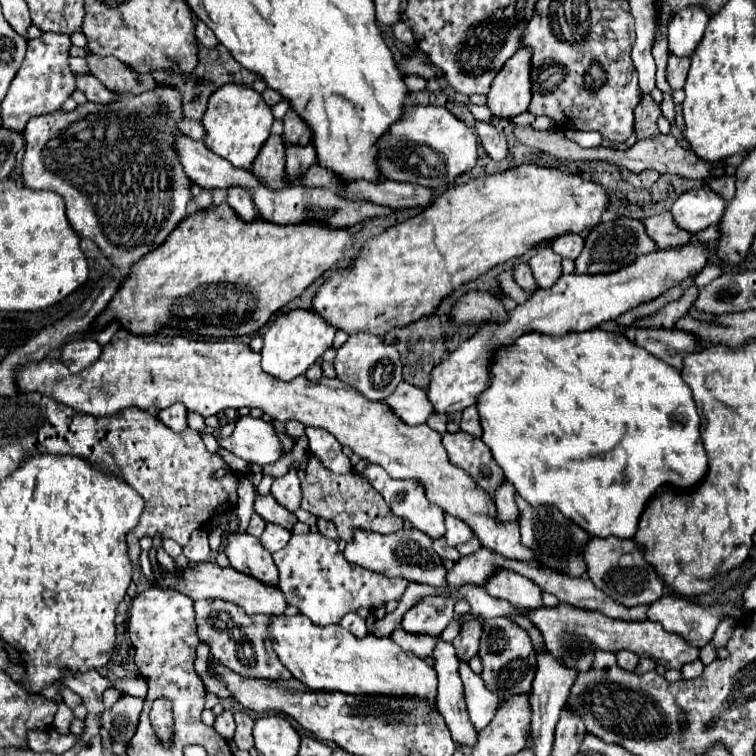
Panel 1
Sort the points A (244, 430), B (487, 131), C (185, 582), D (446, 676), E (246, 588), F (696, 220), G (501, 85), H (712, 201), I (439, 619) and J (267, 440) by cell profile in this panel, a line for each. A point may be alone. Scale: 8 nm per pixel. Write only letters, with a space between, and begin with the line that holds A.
A J
B
C E
D
F H
G
I

